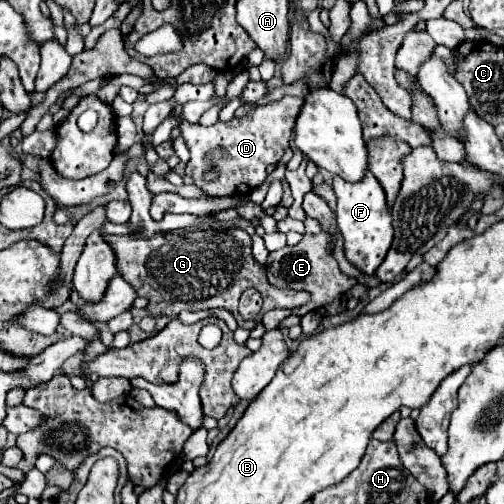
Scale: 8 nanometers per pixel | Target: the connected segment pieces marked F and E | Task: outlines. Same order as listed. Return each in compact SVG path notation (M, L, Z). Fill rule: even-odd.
M366 172L366 180L358 184L350 184L340 176L334 176L332 188L338 202L336 220L338 220L338 230L344 238L344 256L362 274L374 274L380 262L384 260L394 236L390 208L386 204L384 190L370 172Z
M306 218L304 224L306 224L306 234L300 240L300 244L286 246L286 248L282 248L278 252L272 252L268 256L268 260L270 260L270 264L268 264L268 280L270 280L272 286L310 292L310 300L308 300L306 306L290 310L290 314L296 314L296 316L304 316L308 312L318 310L320 306L324 306L324 304L332 302L334 298L342 296L346 290L350 290L356 284L354 278L344 276L338 270L338 262L334 260L334 256L330 256L330 252L326 252L326 234L318 228L318 222Z

